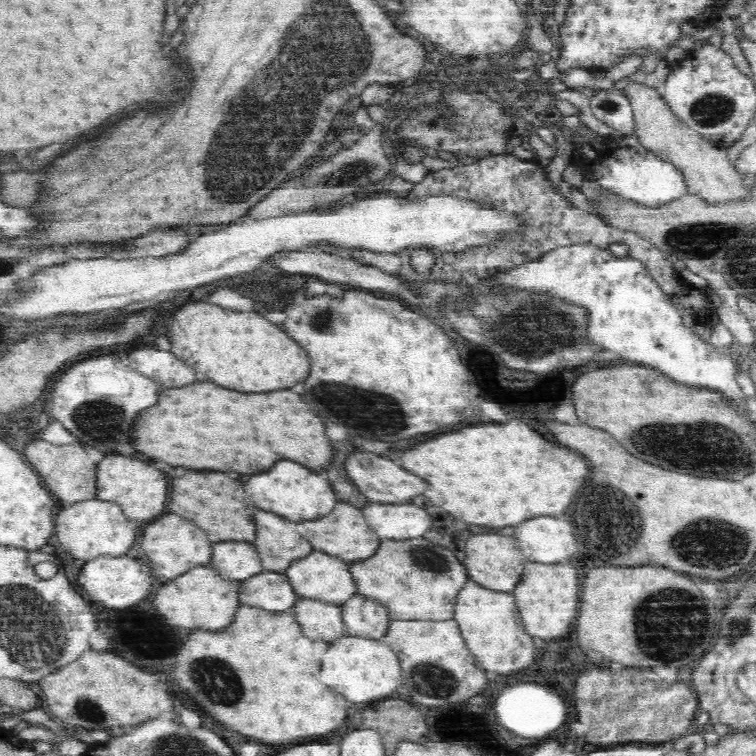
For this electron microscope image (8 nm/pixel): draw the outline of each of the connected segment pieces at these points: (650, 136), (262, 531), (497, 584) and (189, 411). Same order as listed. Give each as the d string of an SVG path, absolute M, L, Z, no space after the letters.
M631 82L622 93L632 105L637 139L652 154L680 169L688 194L698 195L710 204L736 202L750 195L751 181L744 179L730 163L726 148L717 146L684 126L666 104L661 88Z
M258 510L254 514L256 538L254 546L264 565L264 571L284 573L298 558L308 556L313 546L298 532L298 525L274 512Z
M511 531L508 532L508 536L500 536L494 532L474 534L466 540L465 553L464 566L469 578L480 586L496 592L512 593L516 584L520 583L524 565L528 561L520 552L517 540Z
M196 380L182 388L164 388L158 404L144 410L134 428L136 450L172 466L194 470L214 468L256 474L272 468L276 460L296 460L323 474L334 456L324 422L304 404L301 395L288 388L268 394L244 394L208 380Z

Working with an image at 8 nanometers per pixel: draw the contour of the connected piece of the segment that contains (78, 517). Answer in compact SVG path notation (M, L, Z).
M97 497L59 507L55 515L54 531L62 548L86 563L96 556L124 556L134 546L136 532L142 528L144 522L126 518L116 501L104 501Z

